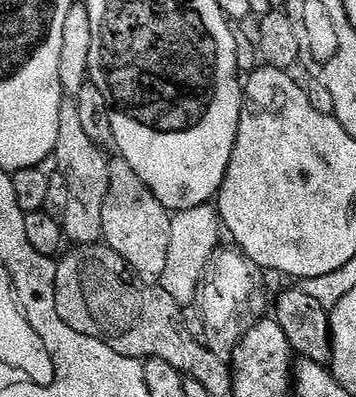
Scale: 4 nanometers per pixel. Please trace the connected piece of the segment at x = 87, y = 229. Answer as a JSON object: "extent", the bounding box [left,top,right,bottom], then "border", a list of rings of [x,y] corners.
{"extent":[53,104,110,245],"border":[[[65,104],[59,119],[57,146],[53,153],[58,171],[63,174],[69,186],[69,204],[61,220],[64,237],[74,245],[95,244],[102,239],[102,211],[109,192],[110,161],[105,158],[102,147],[96,145],[86,133],[75,104]]]}

